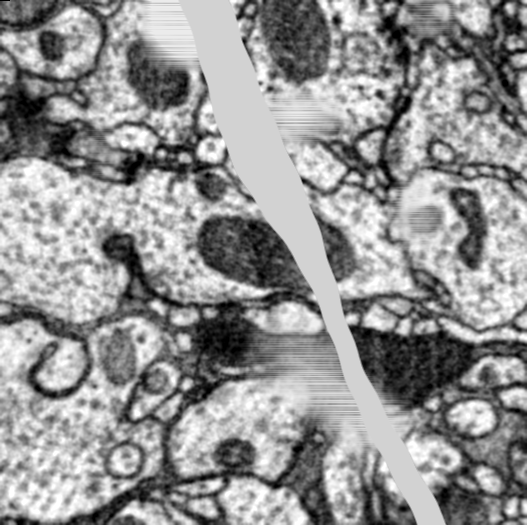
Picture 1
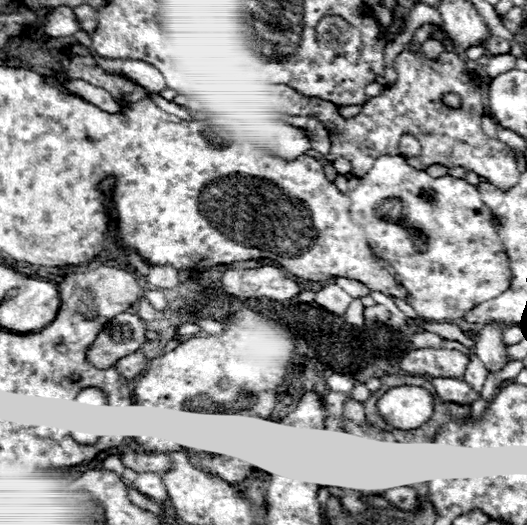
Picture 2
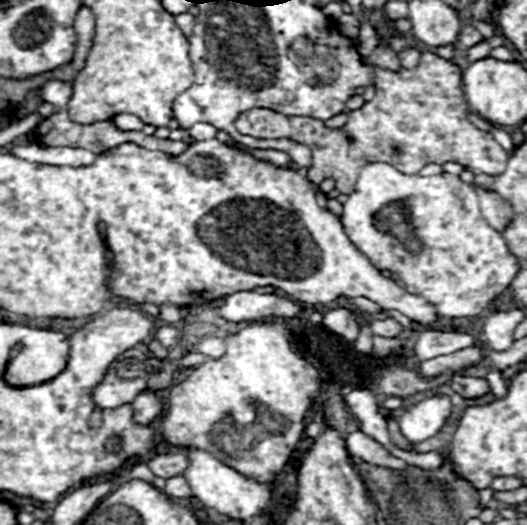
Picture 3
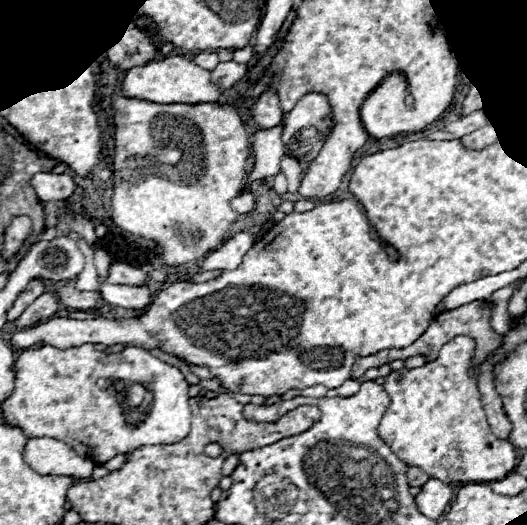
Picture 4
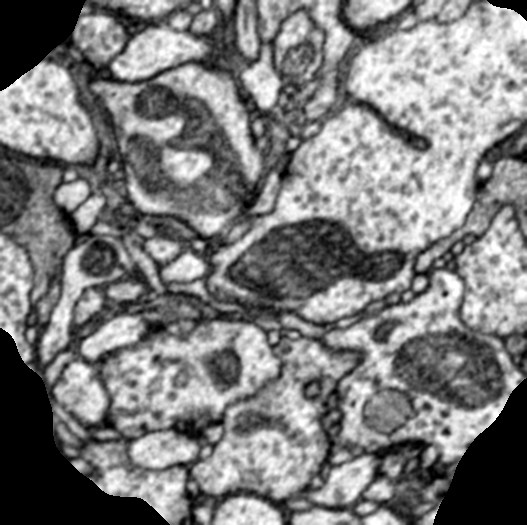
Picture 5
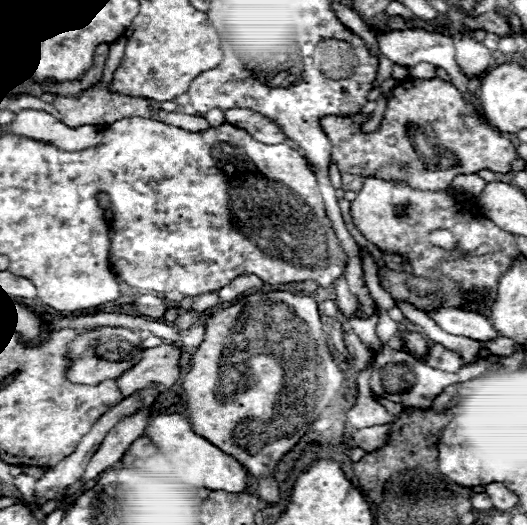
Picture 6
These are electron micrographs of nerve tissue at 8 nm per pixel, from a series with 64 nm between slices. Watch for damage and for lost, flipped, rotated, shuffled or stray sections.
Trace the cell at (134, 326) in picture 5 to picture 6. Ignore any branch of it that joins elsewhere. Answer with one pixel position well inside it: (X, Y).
(455, 322)

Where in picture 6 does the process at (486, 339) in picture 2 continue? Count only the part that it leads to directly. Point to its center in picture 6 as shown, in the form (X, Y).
(517, 312)

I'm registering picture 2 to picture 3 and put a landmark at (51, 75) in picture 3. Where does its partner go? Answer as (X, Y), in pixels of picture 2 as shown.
(82, 4)

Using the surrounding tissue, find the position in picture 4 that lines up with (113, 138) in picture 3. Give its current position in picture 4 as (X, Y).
(423, 338)

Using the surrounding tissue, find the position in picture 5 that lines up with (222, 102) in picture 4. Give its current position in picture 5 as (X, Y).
(204, 56)

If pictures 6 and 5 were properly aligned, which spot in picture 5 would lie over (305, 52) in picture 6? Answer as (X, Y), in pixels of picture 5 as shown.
(411, 391)

